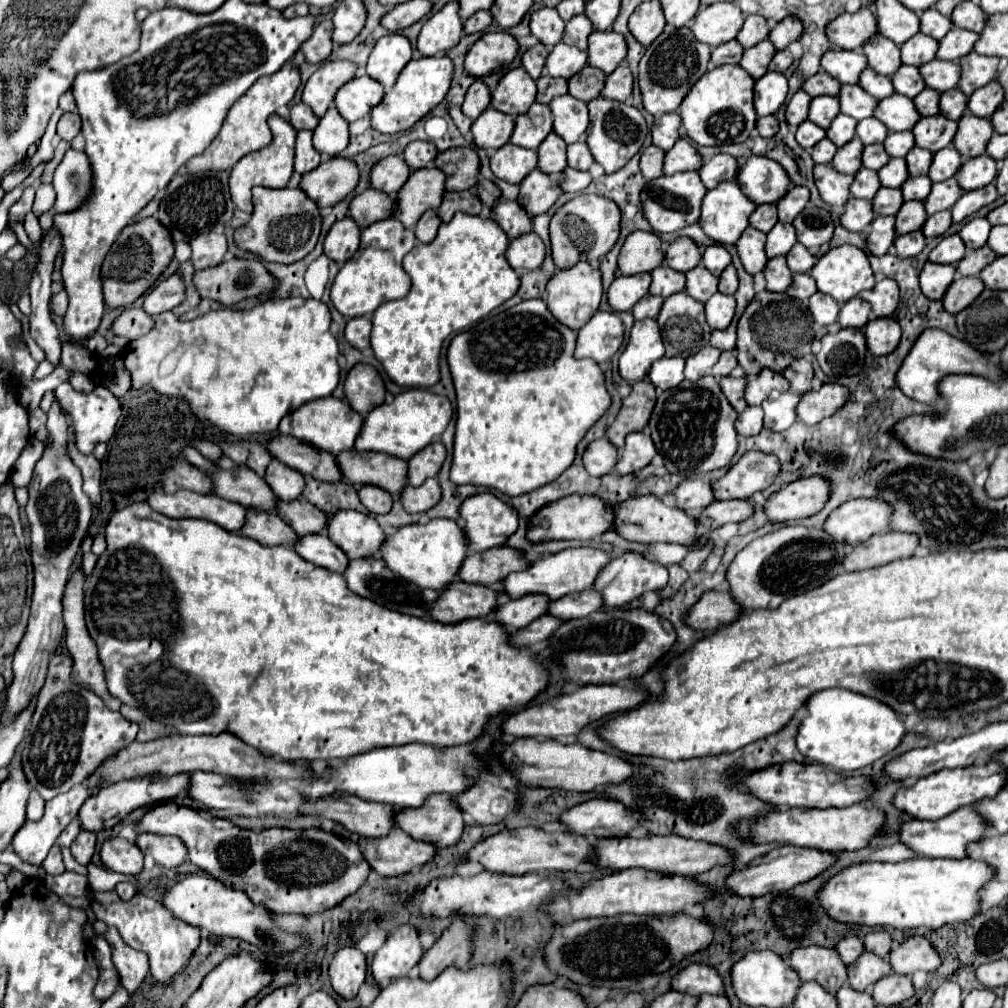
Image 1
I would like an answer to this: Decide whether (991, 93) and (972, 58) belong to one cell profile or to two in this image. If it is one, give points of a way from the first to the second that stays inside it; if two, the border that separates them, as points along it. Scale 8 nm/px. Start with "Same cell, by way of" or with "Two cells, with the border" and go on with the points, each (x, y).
Two cells, with the border (969, 97), (978, 88), (983, 88), (992, 80), (997, 79)

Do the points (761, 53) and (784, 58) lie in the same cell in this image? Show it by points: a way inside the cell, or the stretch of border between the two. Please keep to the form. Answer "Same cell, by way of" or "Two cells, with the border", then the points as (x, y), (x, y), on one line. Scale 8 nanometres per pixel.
Two cells, with the border (769, 71), (768, 66), (770, 65), (772, 58), (777, 54), (777, 51)

